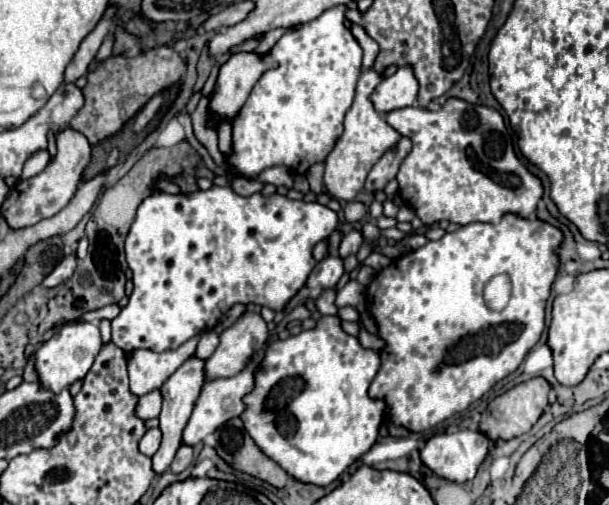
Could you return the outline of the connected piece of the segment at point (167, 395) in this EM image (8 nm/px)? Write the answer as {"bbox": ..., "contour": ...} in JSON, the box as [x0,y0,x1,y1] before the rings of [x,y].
{"bbox":[152,357,204,475],"contour":[[[190,357],[186,363],[182,363],[168,379],[166,383],[160,387],[162,393],[162,411],[160,411],[160,431],[162,431],[162,443],[160,449],[154,453],[152,457],[152,469],[156,475],[162,475],[164,471],[168,471],[180,443],[182,443],[182,429],[186,427],[190,413],[194,409],[194,403],[200,395],[200,389],[204,385],[204,361],[198,357]]]}

